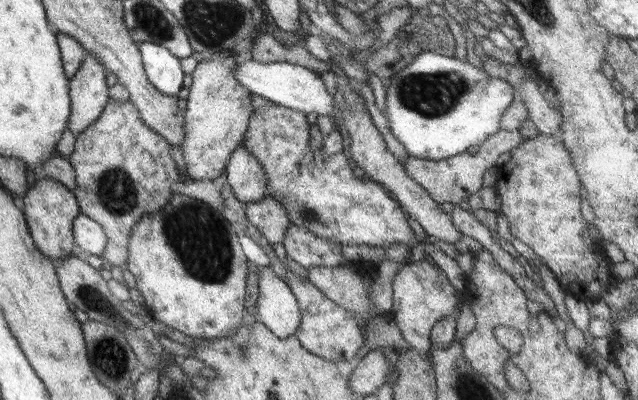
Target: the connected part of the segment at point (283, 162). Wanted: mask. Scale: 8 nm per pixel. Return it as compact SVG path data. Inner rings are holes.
M265 105L265 111L257 113L253 110L251 113L251 117L249 117L249 125L247 125L247 131L243 135L242 146L249 152L249 154L253 154L255 158L257 158L257 162L259 162L261 168L263 168L263 172L265 172L265 178L267 178L267 189L268 189L268 196L271 198L275 198L279 204L281 204L282 209L285 211L287 218L289 218L289 222L291 225L301 226L301 228L307 228L311 234L315 234L317 238L327 238L327 240L333 240L333 242L337 242L337 244L367 244L367 246L371 247L389 247L391 245L407 245L410 249L417 245L418 243L423 246L423 243L427 244L435 244L435 239L431 238L417 238L415 234L413 234L413 230L409 228L409 224L407 224L407 214L404 210L396 203L393 198L390 198L385 192L385 188L378 183L375 183L371 180L366 178L357 178L349 169L347 165L347 154L339 151L332 155L325 155L323 153L323 149L311 149L309 147L309 124L307 123L307 119L303 113L299 111L295 111L293 109L288 109L284 106L279 105Z

